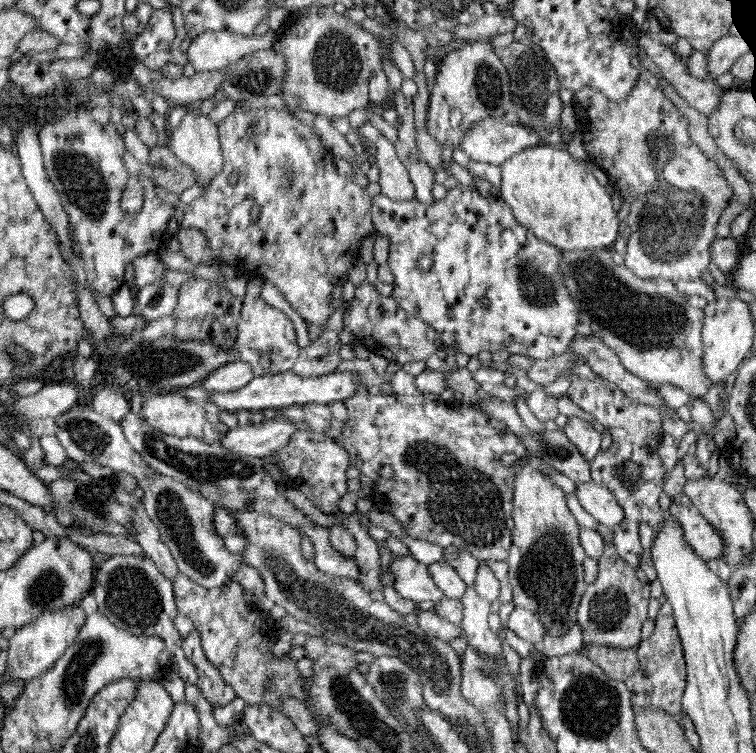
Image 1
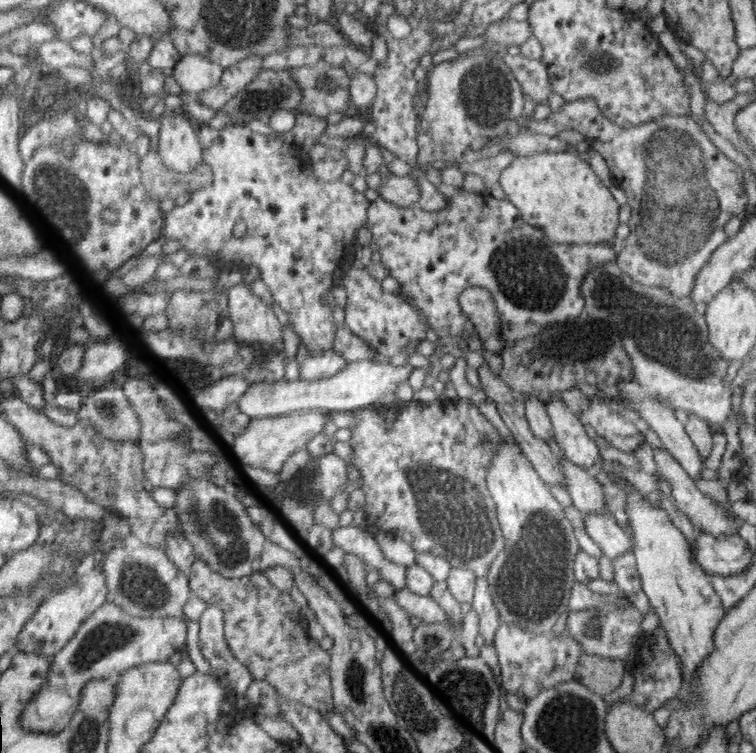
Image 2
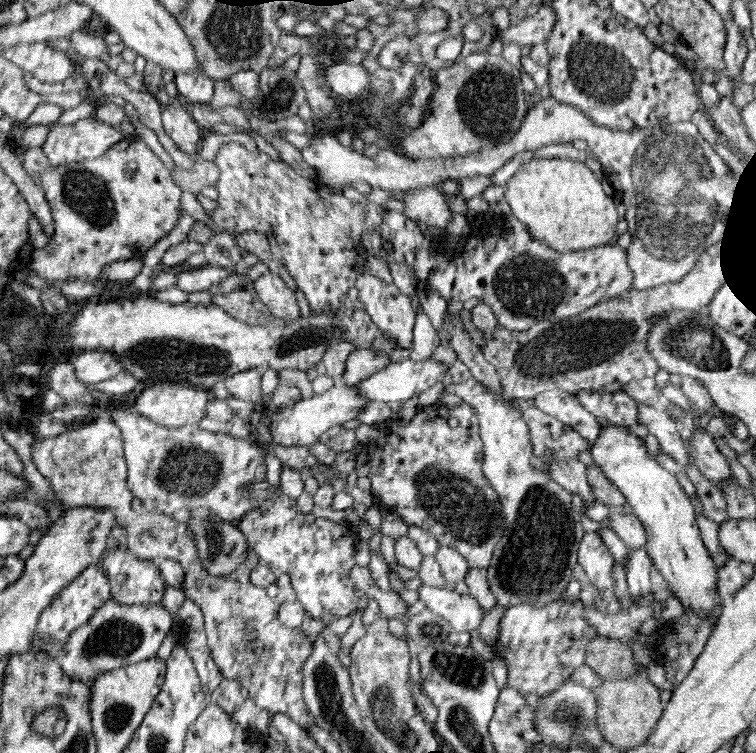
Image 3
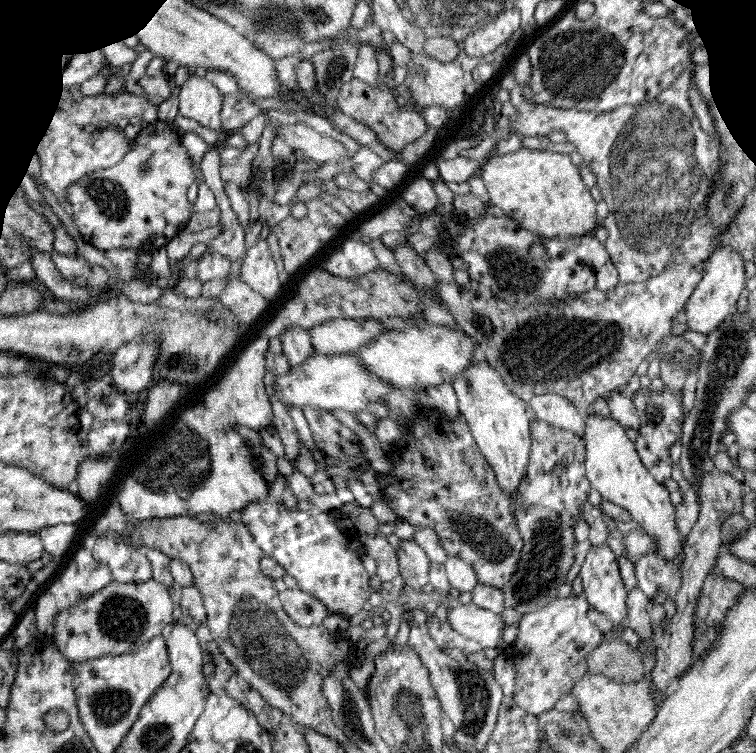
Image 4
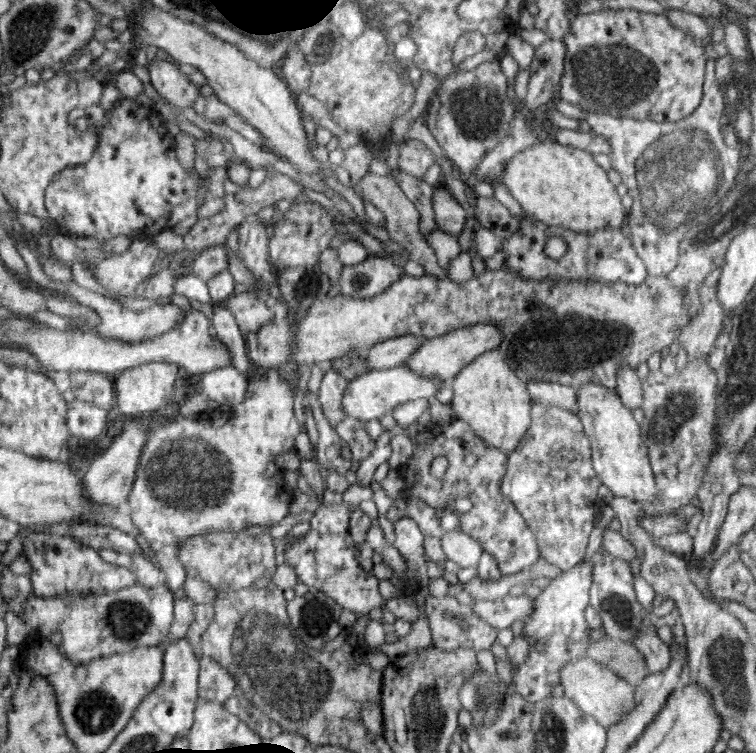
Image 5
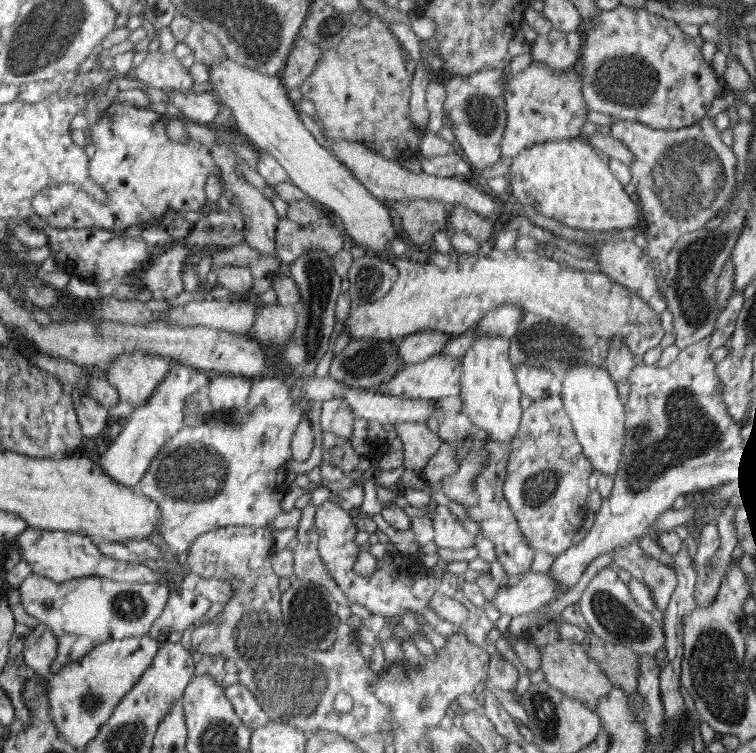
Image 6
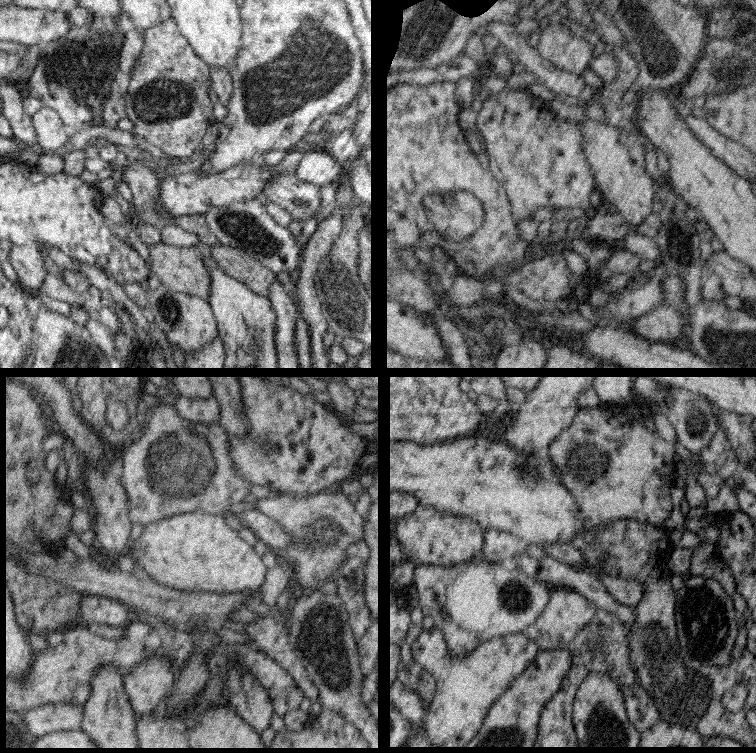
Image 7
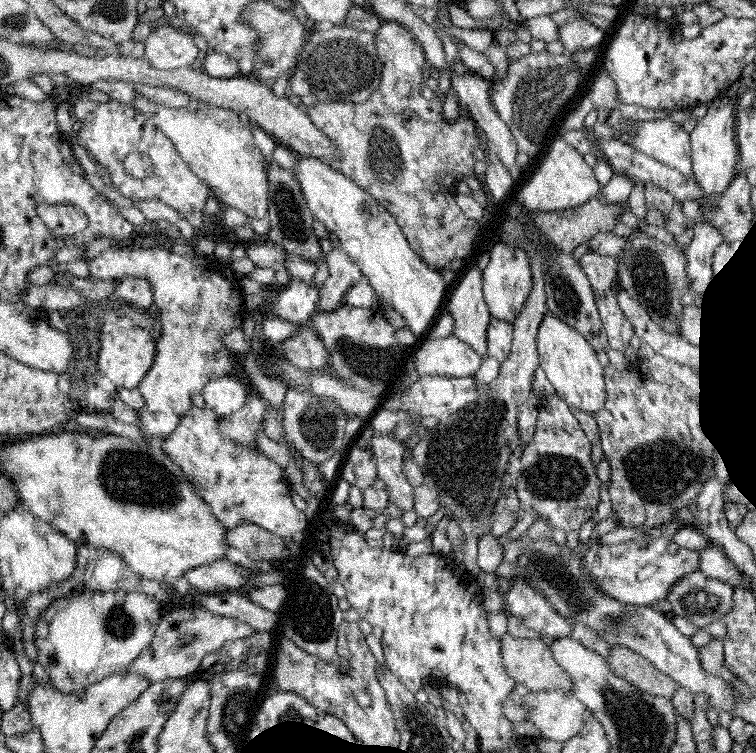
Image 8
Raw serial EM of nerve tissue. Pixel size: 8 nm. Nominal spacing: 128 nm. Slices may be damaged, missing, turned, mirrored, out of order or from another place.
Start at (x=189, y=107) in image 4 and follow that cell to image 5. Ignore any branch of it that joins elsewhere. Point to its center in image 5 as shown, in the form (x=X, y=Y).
(x=171, y=83)

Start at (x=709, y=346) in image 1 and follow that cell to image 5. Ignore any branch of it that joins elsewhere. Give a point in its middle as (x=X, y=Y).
(x=747, y=257)

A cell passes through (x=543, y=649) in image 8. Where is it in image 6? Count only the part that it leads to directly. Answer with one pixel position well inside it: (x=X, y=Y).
(x=568, y=667)

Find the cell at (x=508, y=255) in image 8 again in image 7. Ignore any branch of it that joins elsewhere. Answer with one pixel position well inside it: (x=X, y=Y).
(x=148, y=684)

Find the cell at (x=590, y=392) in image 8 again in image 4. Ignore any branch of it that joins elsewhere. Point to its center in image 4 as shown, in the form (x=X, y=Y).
(x=613, y=462)

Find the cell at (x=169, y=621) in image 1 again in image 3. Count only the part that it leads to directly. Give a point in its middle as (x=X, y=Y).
(x=134, y=582)

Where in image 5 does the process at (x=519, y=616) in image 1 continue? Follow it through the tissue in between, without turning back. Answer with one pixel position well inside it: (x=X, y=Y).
(x=558, y=633)

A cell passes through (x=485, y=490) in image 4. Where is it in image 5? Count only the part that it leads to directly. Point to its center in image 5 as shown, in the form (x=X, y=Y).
(x=476, y=470)

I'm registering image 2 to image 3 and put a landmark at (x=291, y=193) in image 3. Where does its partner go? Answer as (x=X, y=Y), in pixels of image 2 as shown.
(x=281, y=188)

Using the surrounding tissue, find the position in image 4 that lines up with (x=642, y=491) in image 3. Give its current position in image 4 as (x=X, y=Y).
(x=633, y=500)

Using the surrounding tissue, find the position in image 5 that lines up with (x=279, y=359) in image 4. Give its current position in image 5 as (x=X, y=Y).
(x=311, y=386)

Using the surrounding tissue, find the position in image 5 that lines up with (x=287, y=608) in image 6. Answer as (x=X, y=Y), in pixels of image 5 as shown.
(x=294, y=614)

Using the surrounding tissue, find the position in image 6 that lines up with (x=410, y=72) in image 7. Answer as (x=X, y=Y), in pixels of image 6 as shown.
(x=25, y=87)

